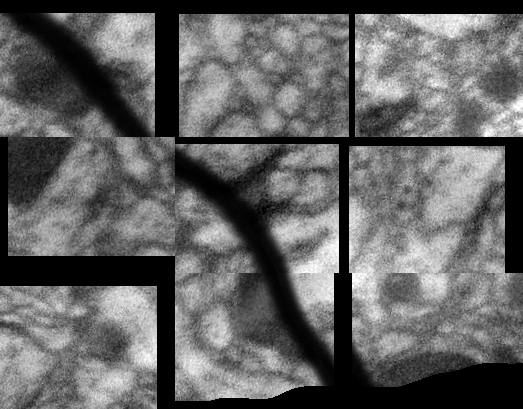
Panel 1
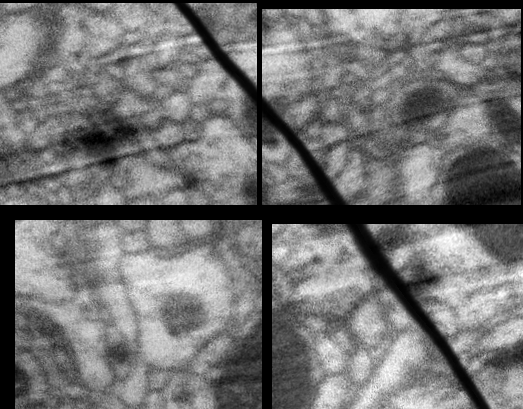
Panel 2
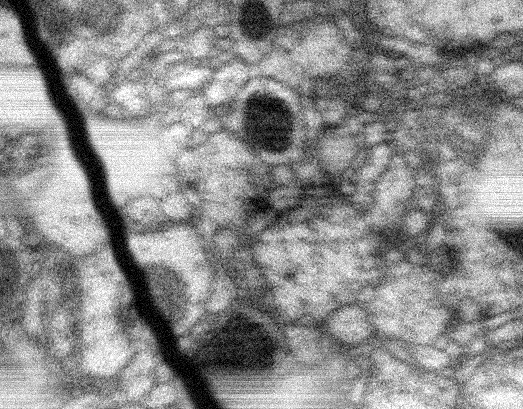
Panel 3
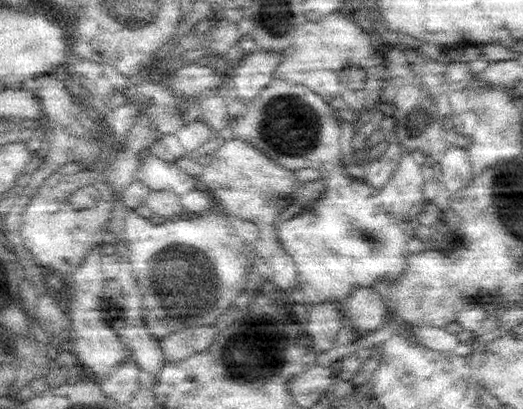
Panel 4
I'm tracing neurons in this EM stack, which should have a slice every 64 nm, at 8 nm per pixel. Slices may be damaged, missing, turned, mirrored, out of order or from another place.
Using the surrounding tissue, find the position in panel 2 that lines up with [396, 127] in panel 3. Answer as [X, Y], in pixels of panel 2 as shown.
[358, 128]

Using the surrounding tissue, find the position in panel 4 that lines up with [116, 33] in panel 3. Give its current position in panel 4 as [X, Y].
[140, 27]

